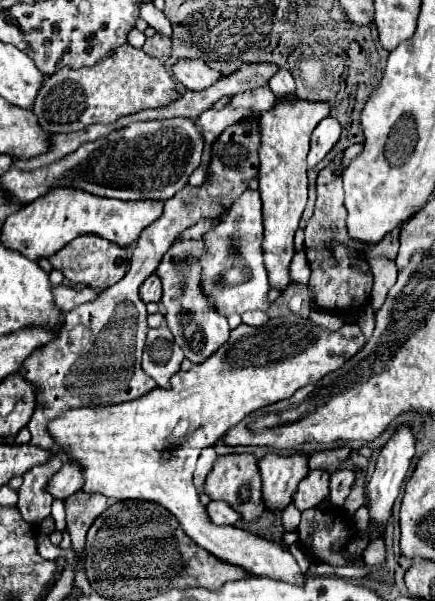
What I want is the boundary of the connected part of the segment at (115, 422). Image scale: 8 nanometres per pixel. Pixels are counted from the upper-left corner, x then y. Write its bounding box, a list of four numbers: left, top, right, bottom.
[49,313,365,585]

